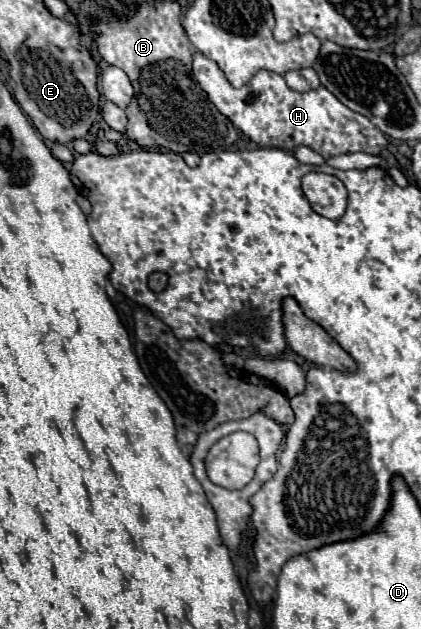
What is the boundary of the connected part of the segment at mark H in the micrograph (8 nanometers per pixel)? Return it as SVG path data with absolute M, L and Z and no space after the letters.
M198 51L192 53L192 73L200 87L208 93L208 99L218 107L218 111L230 117L230 121L260 147L292 151L298 145L306 145L328 159L332 155L358 151L378 155L388 143L384 133L370 119L348 109L322 85L318 89L298 93L286 85L282 75L260 71L246 85L234 89L220 67Z

